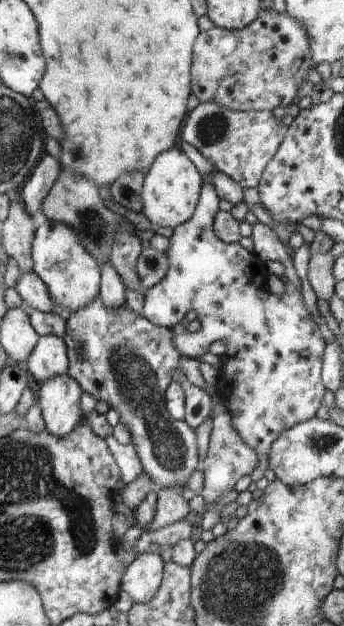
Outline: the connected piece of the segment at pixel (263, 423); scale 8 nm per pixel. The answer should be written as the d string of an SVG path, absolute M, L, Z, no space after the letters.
M206 180L203 182L203 193L196 205L194 216L190 220L178 225L169 238L169 248L166 250L168 258L168 272L166 276L144 293L145 303L141 314L156 326L174 330L181 325L186 314L194 310L200 320L197 332L180 332L175 334L175 344L179 354L184 358L198 359L215 340L224 342L227 347L224 359L230 360L236 368L236 376L232 380L232 400L228 404L228 414L238 436L257 452L259 456L269 454L271 446L284 432L294 425L311 421L320 408L323 382L320 382L322 368L322 354L324 354L324 340L312 322L308 310L304 308L300 290L292 282L284 283L284 292L280 296L272 296L266 290L268 270L262 262L262 276L260 276L260 258L248 250L244 250L238 243L224 244L214 231L214 216L218 212L220 197L215 186Z

